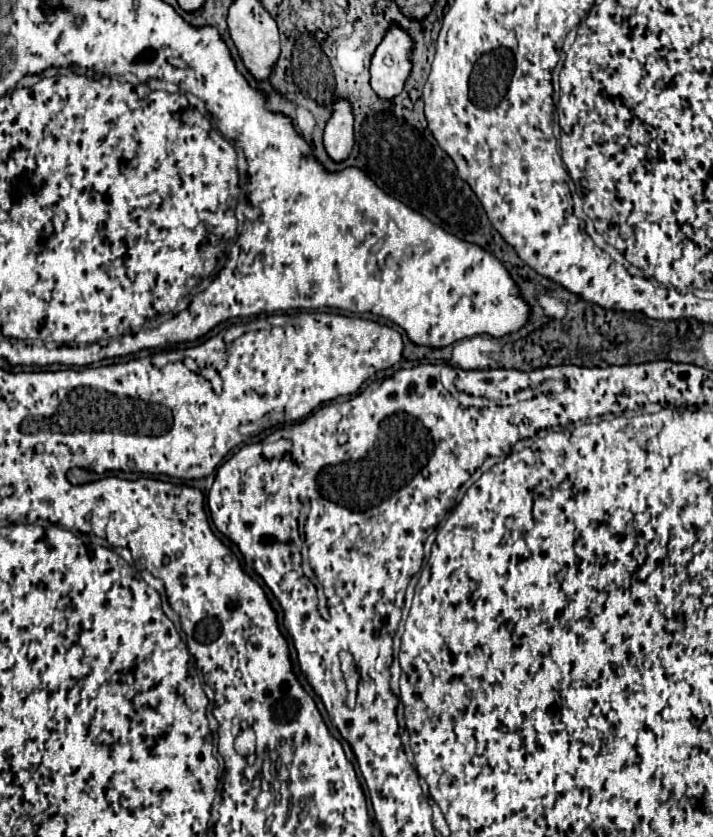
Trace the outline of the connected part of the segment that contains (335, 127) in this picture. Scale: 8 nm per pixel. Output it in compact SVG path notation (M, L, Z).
M335 101L333 117L329 119L325 127L325 151L335 163L343 163L349 159L351 149L355 145L353 139L353 117L351 117L351 105L347 101Z

